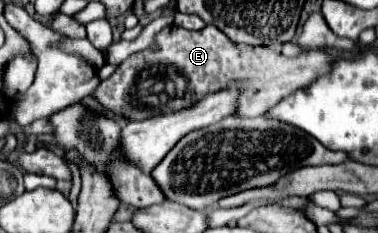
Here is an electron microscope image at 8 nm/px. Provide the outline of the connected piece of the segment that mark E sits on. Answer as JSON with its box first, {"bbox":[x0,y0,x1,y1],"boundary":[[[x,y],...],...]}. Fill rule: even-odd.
{"bbox":[93,24,341,120],"boundary":[[[171,24],[171,26],[165,26],[157,34],[155,40],[159,44],[157,52],[143,50],[143,52],[137,52],[137,54],[129,56],[125,62],[119,64],[119,68],[107,80],[103,80],[97,86],[97,90],[93,94],[107,110],[113,110],[115,114],[125,116],[129,120],[143,120],[143,118],[165,114],[165,112],[171,112],[171,110],[187,108],[187,106],[191,106],[191,102],[197,102],[205,94],[221,90],[223,86],[227,86],[227,82],[241,80],[241,94],[239,94],[237,112],[245,118],[255,118],[255,116],[261,116],[261,114],[269,112],[277,102],[281,102],[283,98],[301,90],[303,86],[309,86],[317,78],[327,76],[331,72],[331,66],[335,64],[335,60],[341,60],[341,58],[335,58],[327,52],[311,52],[311,54],[301,54],[297,58],[285,58],[281,52],[269,50],[265,46],[233,44],[215,26],[205,26],[203,30],[191,32],[191,30],[185,30],[185,28],[179,28],[179,26]]]}

